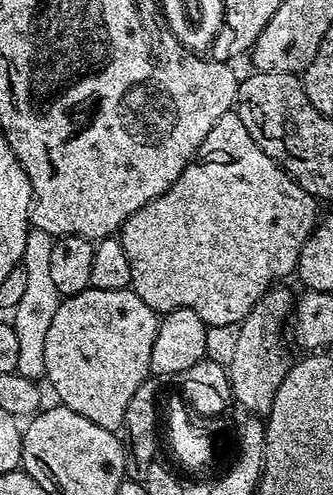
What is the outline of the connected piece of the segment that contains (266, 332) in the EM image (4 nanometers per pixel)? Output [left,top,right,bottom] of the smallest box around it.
[227,288,295,415]

